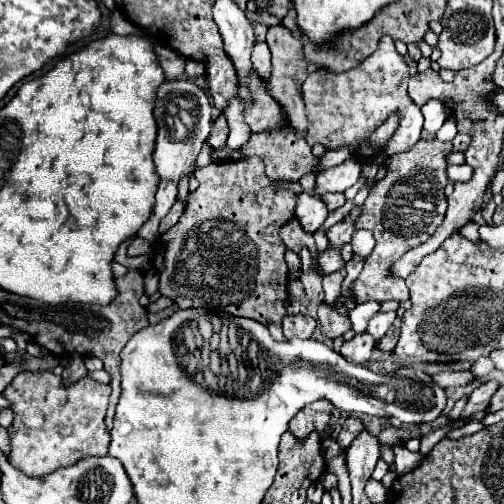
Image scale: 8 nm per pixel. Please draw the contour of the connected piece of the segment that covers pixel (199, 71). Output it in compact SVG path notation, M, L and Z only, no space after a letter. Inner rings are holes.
M193 58L187 60L187 68L185 70L187 70L187 78L189 80L197 80L197 78L201 78L205 74L205 66L199 60L193 60Z

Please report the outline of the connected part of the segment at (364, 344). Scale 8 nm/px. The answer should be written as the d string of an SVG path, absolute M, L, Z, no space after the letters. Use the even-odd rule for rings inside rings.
M365 332L361 336L355 336L349 342L343 342L341 356L349 362L355 362L355 364L367 364L371 360L373 348L375 348L375 338Z

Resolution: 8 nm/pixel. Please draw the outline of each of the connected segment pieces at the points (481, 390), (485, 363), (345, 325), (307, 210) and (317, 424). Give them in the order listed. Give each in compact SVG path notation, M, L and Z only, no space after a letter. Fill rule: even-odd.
M491 380L491 382L485 382L485 384L477 386L471 392L471 396L469 396L469 402L467 402L461 418L469 418L471 414L475 414L479 410L485 410L487 404L489 404L489 400L491 400L491 396L495 396L497 390L499 390L499 382L497 380Z
M479 358L479 360L475 360L475 364L469 368L469 372L475 376L475 380L485 378L491 370L493 370L493 362L491 362L489 358Z
M321 302L319 304L319 324L321 324L321 330L327 338L337 338L337 336L343 336L347 330L351 328L351 323L348 317L341 316L335 308L331 308L331 304L327 302Z
M299 192L295 200L297 200L295 214L297 214L301 226L313 234L327 218L327 214L329 214L327 206L321 202L321 198L315 198L315 196L309 196L303 192Z
M317 400L307 408L301 408L301 412L297 412L297 416L291 420L289 430L297 438L305 438L311 430L319 430L319 434L323 434L329 422L331 408L333 404L329 400Z

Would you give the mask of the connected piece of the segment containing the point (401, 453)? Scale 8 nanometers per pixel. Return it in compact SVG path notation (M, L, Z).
M399 444L395 450L395 468L397 468L397 476L401 476L403 472L409 472L411 468L417 468L421 464L421 460L425 458L421 452L409 452L403 444Z

